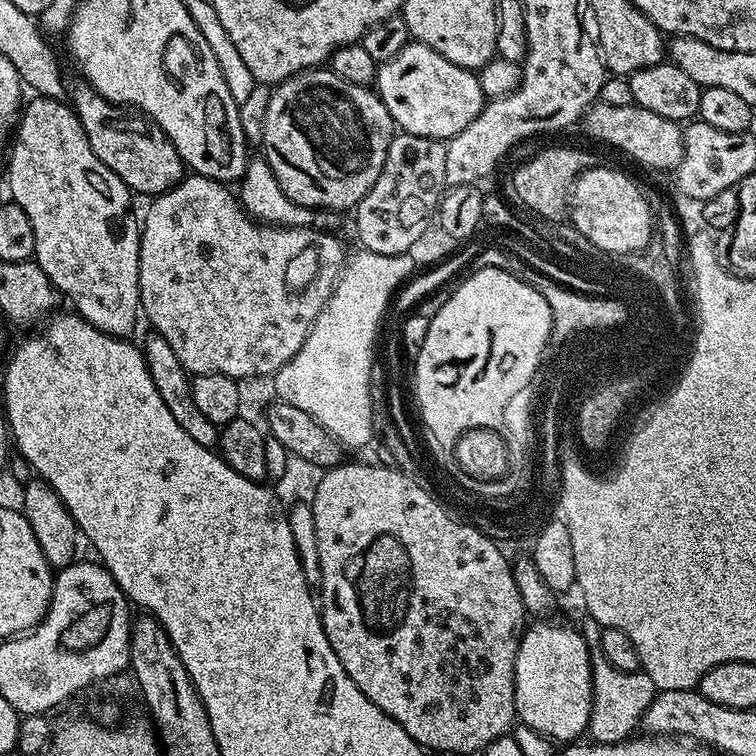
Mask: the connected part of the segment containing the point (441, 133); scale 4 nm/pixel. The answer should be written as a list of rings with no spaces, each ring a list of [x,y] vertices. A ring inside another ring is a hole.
[[[409,42],[393,60],[388,60],[377,67],[374,91],[386,106],[393,125],[401,133],[409,132],[422,138],[434,138],[445,142],[453,140],[458,133],[466,130],[466,126],[470,126],[470,122],[478,118],[478,114],[486,103],[480,77],[475,71],[462,66],[454,66],[454,62],[430,50],[430,46],[415,42]]]

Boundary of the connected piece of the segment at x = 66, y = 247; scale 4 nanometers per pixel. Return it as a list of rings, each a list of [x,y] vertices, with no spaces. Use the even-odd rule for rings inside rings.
[[[36,96],[25,103],[15,129],[16,141],[12,144],[12,157],[8,160],[8,188],[12,191],[11,203],[26,210],[30,226],[34,226],[34,250],[37,266],[50,278],[57,292],[73,304],[75,315],[90,326],[111,336],[128,338],[135,330],[135,319],[142,313],[138,262],[140,261],[140,224],[128,212],[133,193],[90,150],[90,142],[82,130],[76,113],[63,99],[51,100]]]

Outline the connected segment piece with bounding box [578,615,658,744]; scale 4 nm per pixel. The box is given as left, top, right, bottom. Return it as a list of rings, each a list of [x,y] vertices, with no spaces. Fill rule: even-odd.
[[[585,615],[584,621],[578,624],[579,631],[583,632],[584,640],[588,643],[588,650],[592,654],[592,709],[590,710],[590,722],[587,735],[598,744],[622,744],[633,735],[635,728],[641,727],[646,710],[654,702],[657,689],[654,682],[645,672],[627,672],[618,670],[618,666],[610,666],[610,662],[602,654],[600,649],[600,623],[593,616]]]

